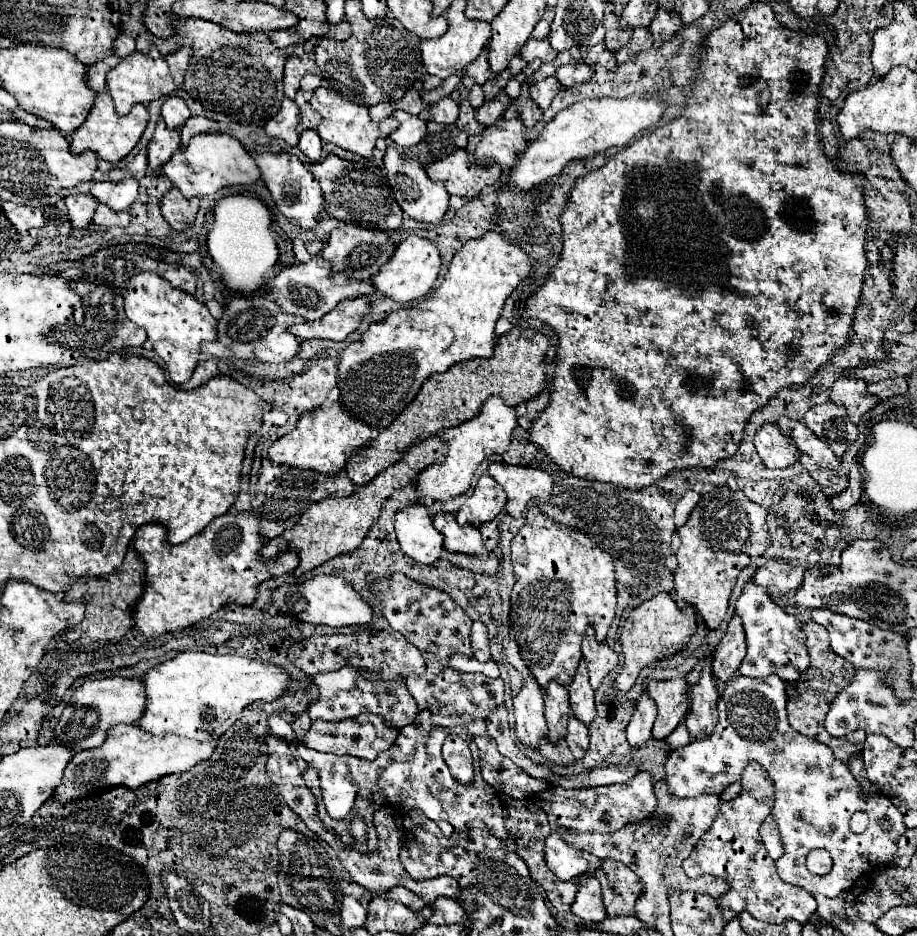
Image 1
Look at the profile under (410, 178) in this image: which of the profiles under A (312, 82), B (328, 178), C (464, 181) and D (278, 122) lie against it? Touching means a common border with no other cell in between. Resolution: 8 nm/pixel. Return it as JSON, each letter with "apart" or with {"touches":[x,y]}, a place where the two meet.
{"A":"apart","B":{"touches":[392,193]},"C":{"touches":[437,180]},"D":"apart"}

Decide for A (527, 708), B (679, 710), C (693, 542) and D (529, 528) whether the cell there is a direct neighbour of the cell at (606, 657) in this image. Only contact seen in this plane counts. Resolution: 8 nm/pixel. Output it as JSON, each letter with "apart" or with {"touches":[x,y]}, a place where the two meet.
{"A":"apart","B":"apart","C":"apart","D":{"touches":[594,636]}}

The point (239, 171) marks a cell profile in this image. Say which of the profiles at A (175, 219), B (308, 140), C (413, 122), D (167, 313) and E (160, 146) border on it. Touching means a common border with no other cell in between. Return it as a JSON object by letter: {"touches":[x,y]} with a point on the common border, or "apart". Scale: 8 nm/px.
{"A":{"touches":[184,195]},"B":"apart","C":"apart","D":"apart","E":{"touches":[168,159]}}

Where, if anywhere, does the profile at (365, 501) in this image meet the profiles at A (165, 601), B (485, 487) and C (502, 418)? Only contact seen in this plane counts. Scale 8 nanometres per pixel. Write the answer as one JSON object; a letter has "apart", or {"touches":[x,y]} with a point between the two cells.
{"A":{"touches":[278,553]},"B":"apart","C":{"touches":[435,462]}}

